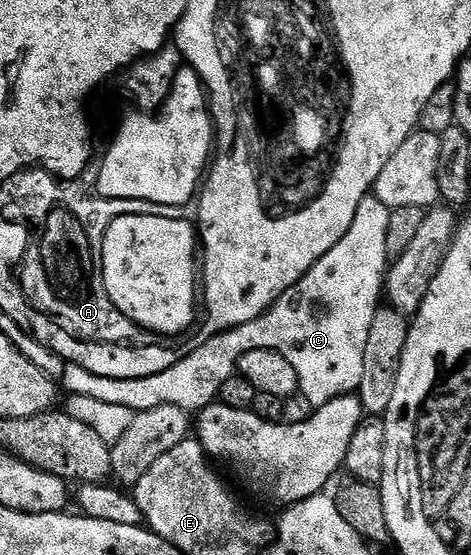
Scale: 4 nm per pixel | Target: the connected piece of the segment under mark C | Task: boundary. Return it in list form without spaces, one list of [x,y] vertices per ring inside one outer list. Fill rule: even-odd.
[[[374,195],[361,199],[361,207],[357,207],[357,215],[353,219],[353,227],[333,247],[333,251],[325,251],[317,263],[289,291],[285,291],[271,308],[257,319],[245,323],[236,329],[218,333],[213,339],[199,344],[185,359],[176,361],[169,371],[161,371],[157,375],[149,375],[141,379],[132,376],[110,375],[98,377],[86,364],[67,365],[63,369],[63,385],[68,394],[85,395],[89,399],[97,399],[101,403],[117,403],[117,407],[129,407],[135,413],[144,413],[153,407],[172,405],[188,411],[198,411],[212,404],[221,391],[221,383],[225,379],[236,376],[239,360],[249,351],[273,351],[285,359],[289,359],[289,367],[297,371],[299,393],[301,397],[318,407],[338,397],[354,394],[361,383],[361,371],[365,365],[365,342],[369,339],[369,327],[373,327],[375,314],[381,308],[381,298],[385,293],[385,278],[389,268],[389,258],[385,251],[385,235],[389,232],[389,215],[391,210],[385,207]]]

